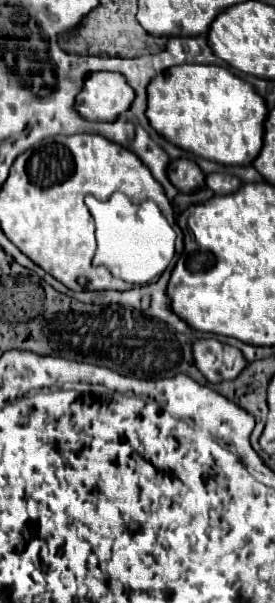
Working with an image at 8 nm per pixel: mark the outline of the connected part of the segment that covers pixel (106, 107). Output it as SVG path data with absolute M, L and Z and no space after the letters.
M92 73L76 97L76 111L86 121L114 121L134 101L134 89L120 73Z

